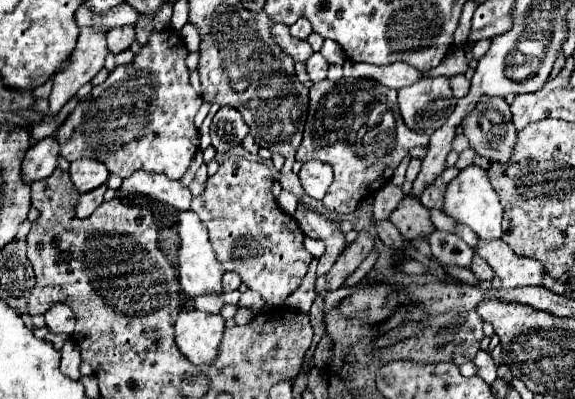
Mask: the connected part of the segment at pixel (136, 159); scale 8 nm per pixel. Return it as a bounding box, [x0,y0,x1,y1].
[52,33,202,179]

